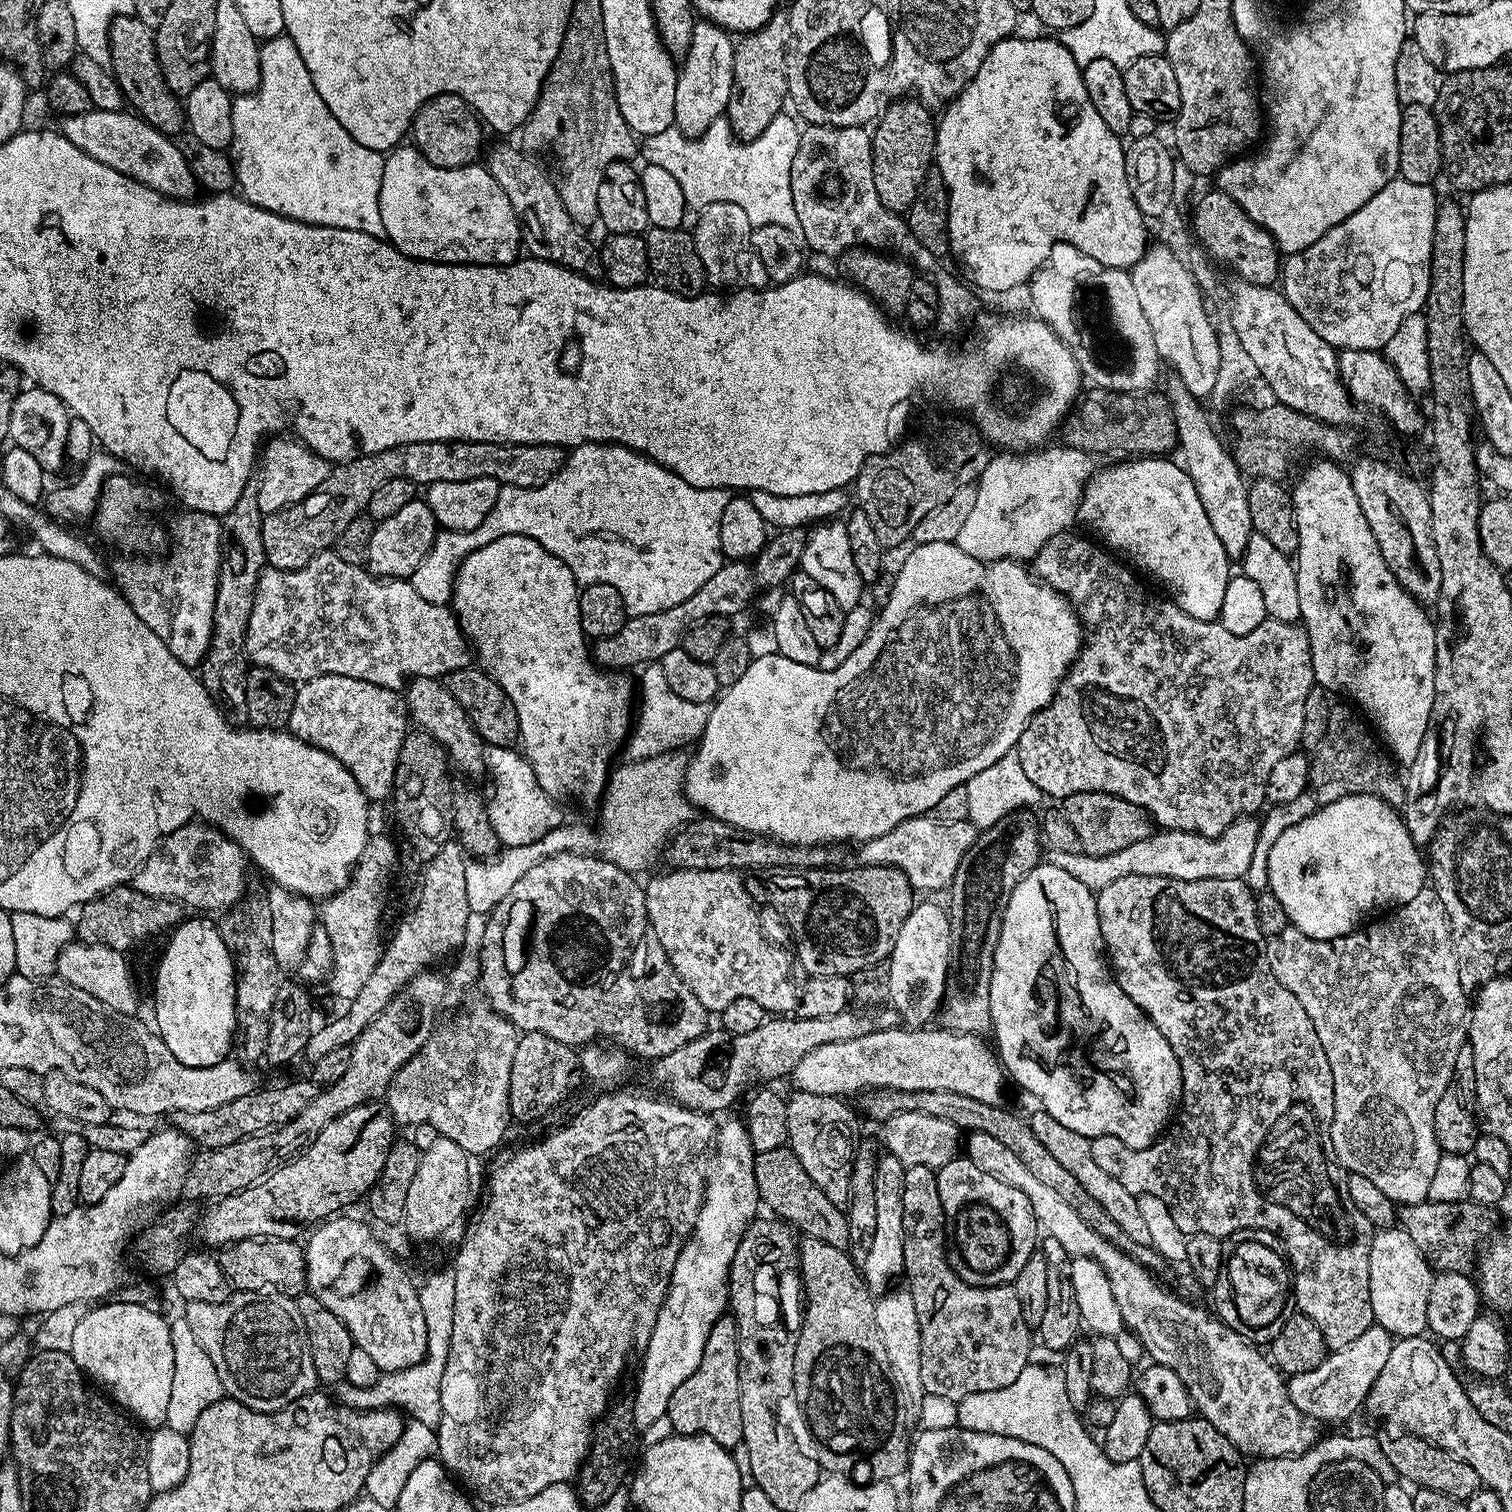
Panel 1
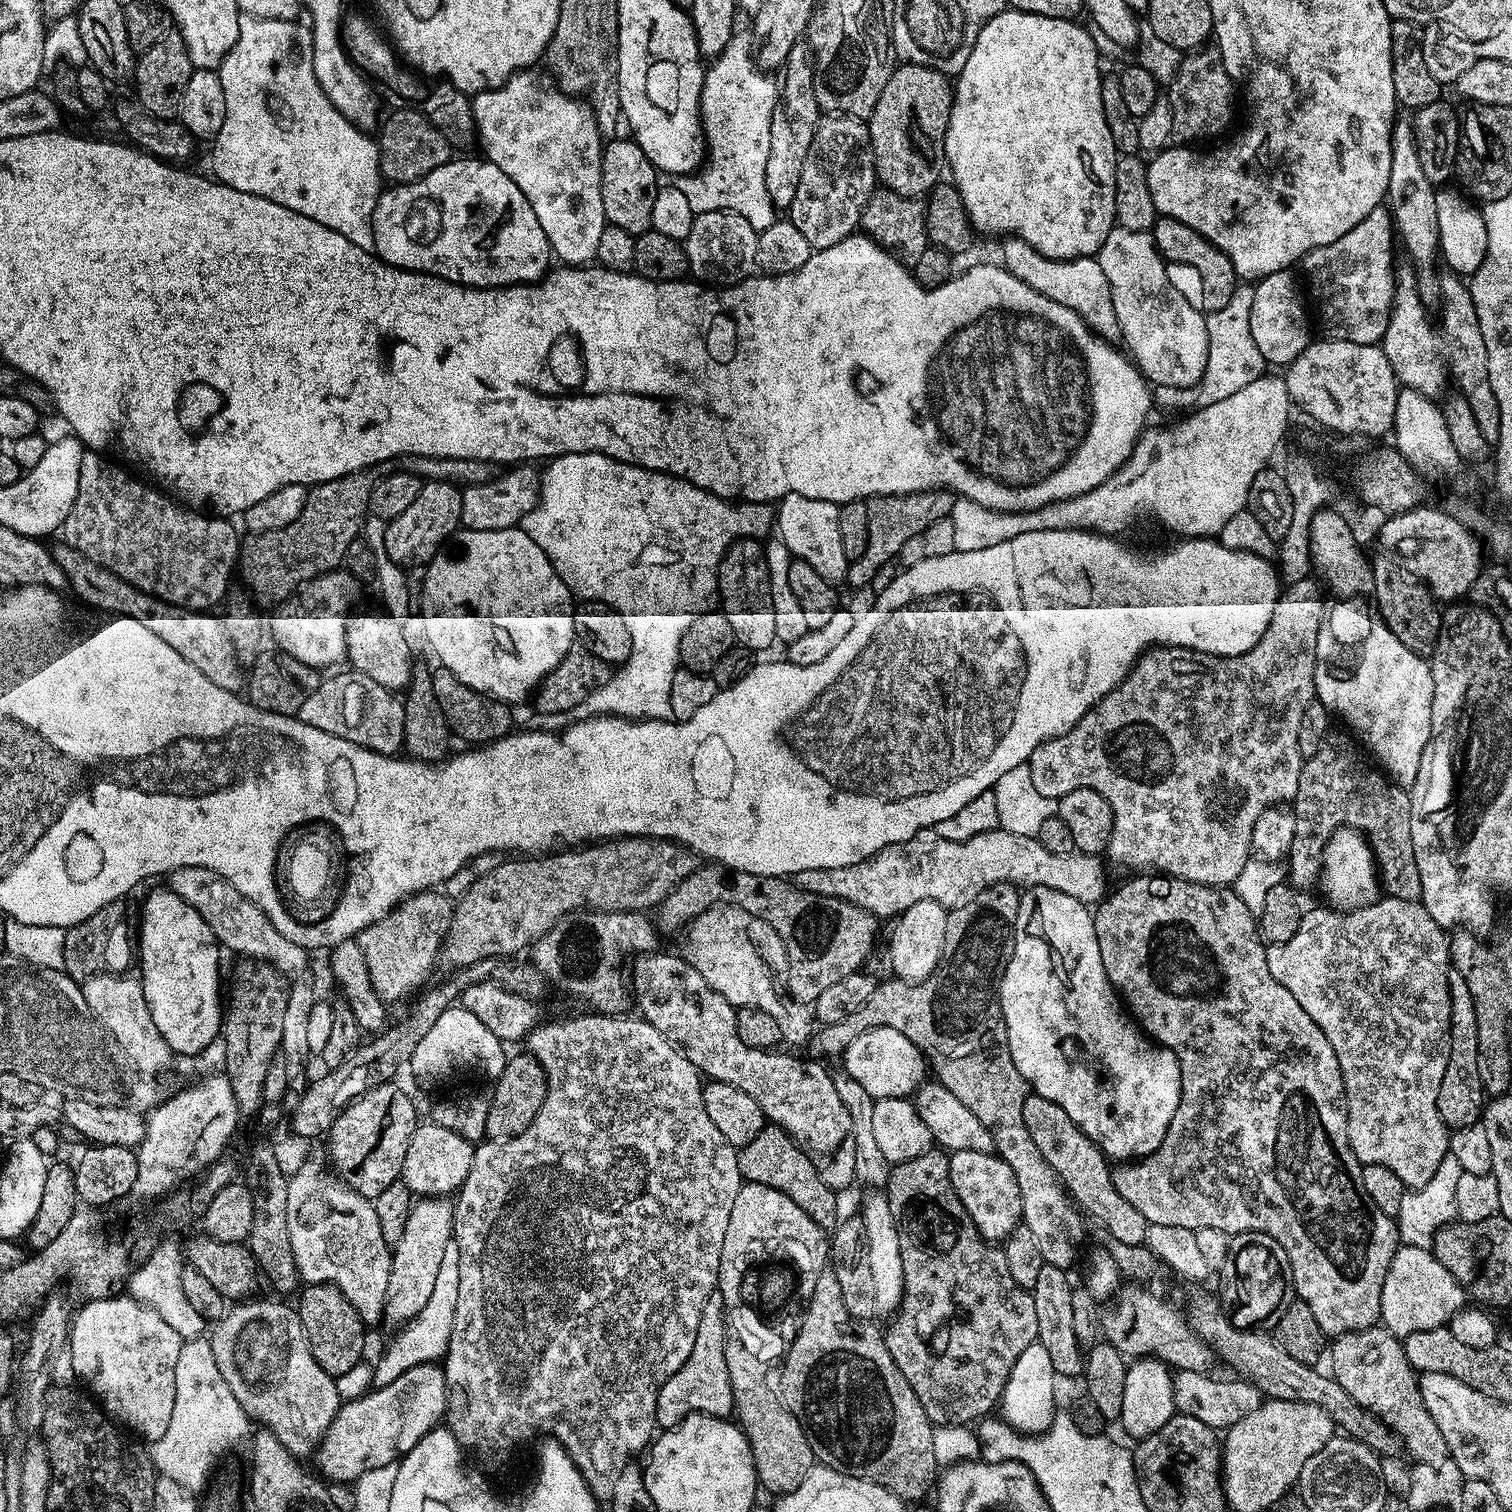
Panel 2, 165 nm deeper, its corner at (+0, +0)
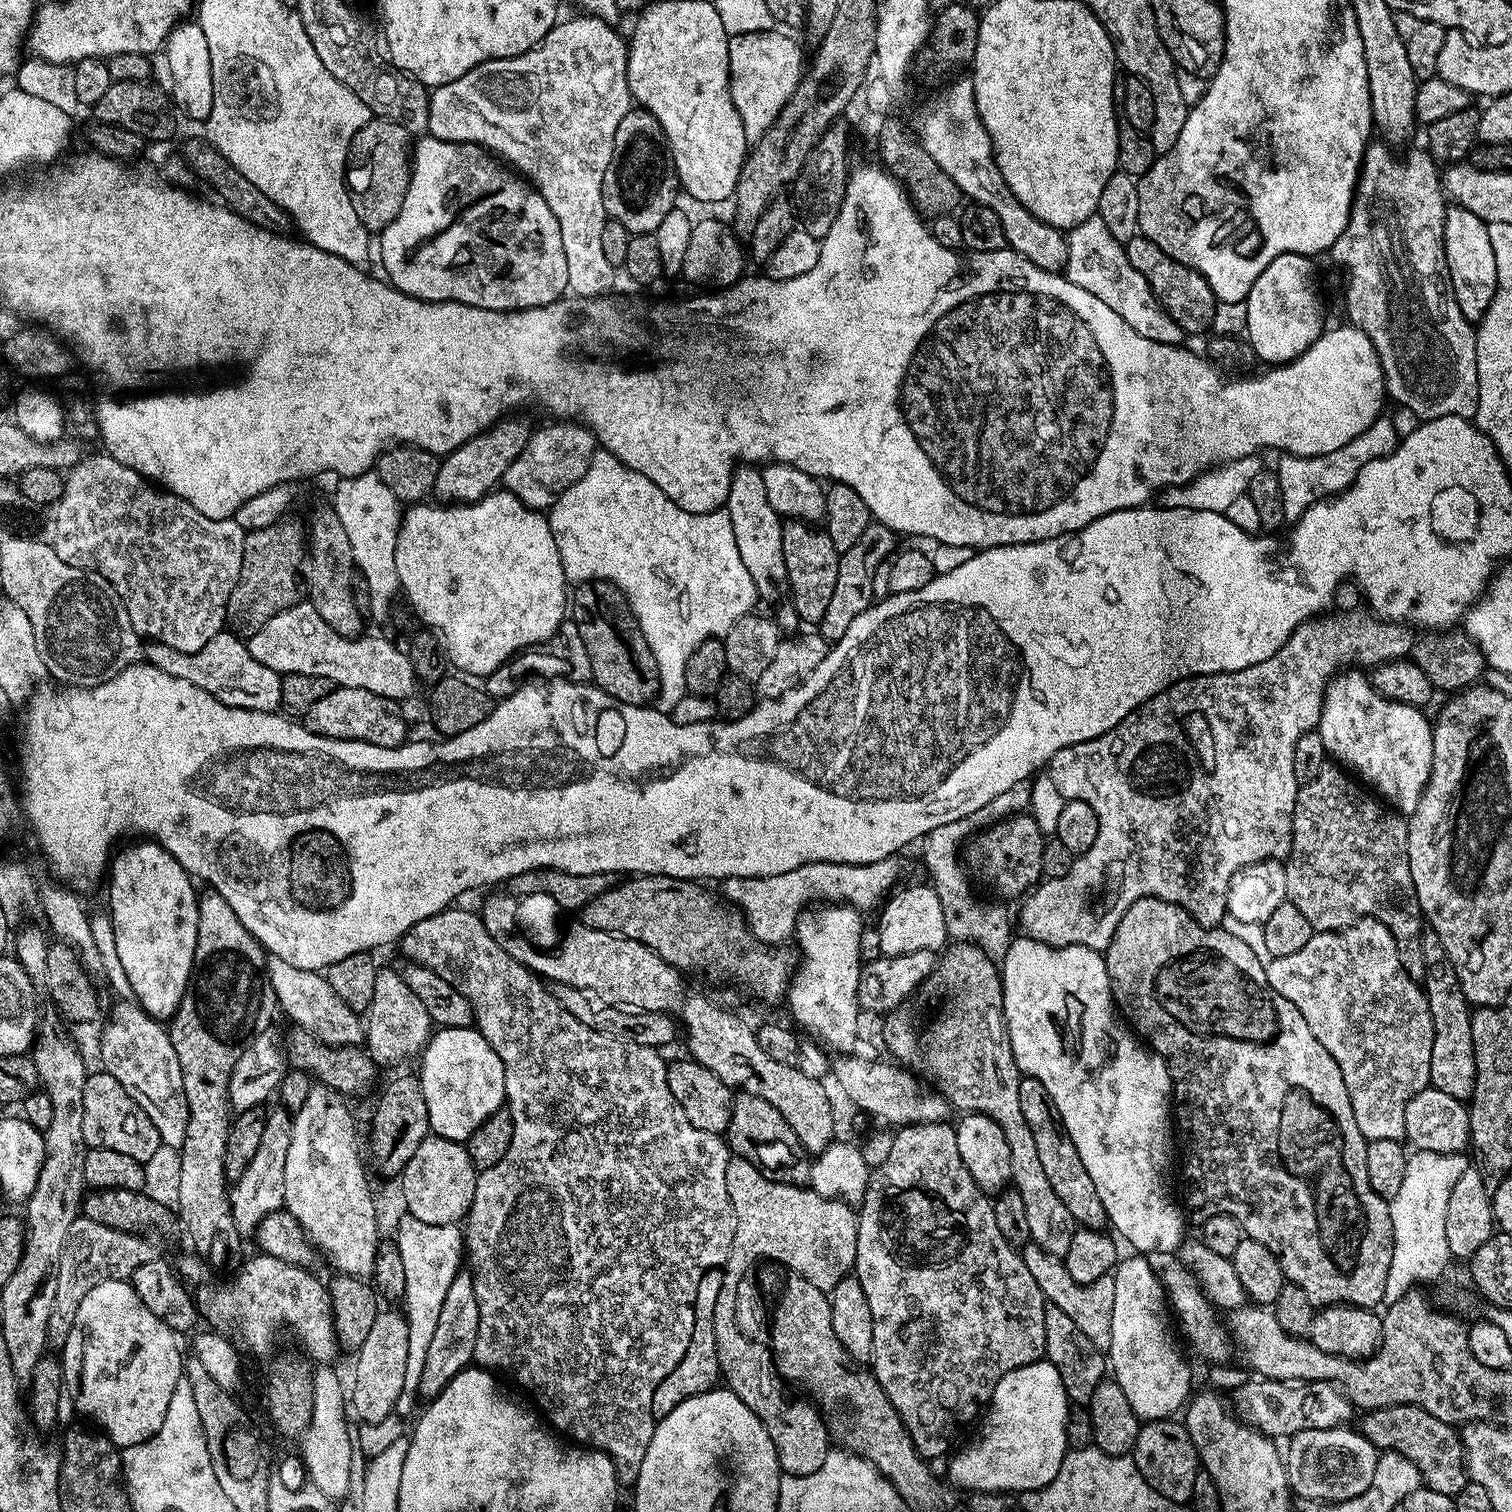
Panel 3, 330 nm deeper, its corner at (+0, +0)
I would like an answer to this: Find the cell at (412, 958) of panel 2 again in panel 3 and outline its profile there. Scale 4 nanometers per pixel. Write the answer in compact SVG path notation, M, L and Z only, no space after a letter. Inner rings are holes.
M449 906L443 912L418 922L403 936L402 945L404 944L404 952L408 955L405 957L411 963L421 964L430 970L434 970L434 974L438 974L446 982L450 982L450 986L454 986L454 990L458 990L458 994L462 994L470 1001L475 1027L486 1038L486 1042L490 1042L490 1046L494 1046L498 1058L502 1058L504 1063L504 1077L506 1078L504 1099L507 1112L513 1118L513 1141L510 1142L510 1148L507 1150L505 1157L496 1166L481 1171L477 1175L472 1207L468 1209L466 1223L462 1228L464 1247L466 1249L466 1264L472 1273L474 1294L478 1298L478 1338L476 1339L472 1358L479 1367L493 1374L505 1372L514 1383L521 1384L526 1391L532 1392L533 1398L536 1399L537 1405L535 1404L535 1407L537 1409L544 1408L544 1412L542 1411L543 1419L557 1433L563 1434L569 1441L575 1442L577 1445L587 1446L597 1452L605 1452L615 1462L617 1481L621 1485L628 1484L628 1486L632 1486L635 1485L638 1478L640 1463L642 1458L646 1458L646 1446L650 1446L650 1438L654 1434L658 1423L657 1417L652 1414L654 1390L658 1390L662 1378L666 1378L666 1374L670 1374L670 1370L674 1370L674 1366L678 1366L678 1362L682 1362L682 1354L686 1354L686 1346L690 1346L690 1334L694 1334L694 1298L698 1294L698 1282L702 1282L702 1274L706 1274L711 1268L723 1266L728 1261L728 1255L732 1249L734 1234L736 1233L736 1215L732 1209L730 1194L726 1194L726 1166L730 1159L730 1149L719 1135L698 1130L692 1125L690 1118L686 1118L686 1114L682 1114L682 1106L678 1106L674 1094L670 1094L668 1064L666 1060L660 1057L663 1055L657 1049L637 1046L636 1044L623 1044L621 1040L615 1040L606 1034L590 1030L590 1026L582 1026L582 1022L578 1022L578 1018L574 1018L574 1014L570 1014L554 999L541 977L526 966L519 964L518 961L512 960L510 954L506 954L506 950L502 950L502 946L498 946L498 942L494 942L494 938L490 938L486 926L481 922L479 915L475 911L467 912L466 909L460 907Z

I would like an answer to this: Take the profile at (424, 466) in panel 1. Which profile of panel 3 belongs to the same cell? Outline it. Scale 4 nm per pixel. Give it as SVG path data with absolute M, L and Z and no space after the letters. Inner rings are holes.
M285 518L279 524L274 526L266 526L262 530L254 530L247 533L244 538L244 553L242 554L242 570L238 574L238 582L234 586L234 590L228 599L228 618L226 621L227 627L231 629L237 636L247 638L258 634L258 630L262 626L266 626L266 622L270 622L270 618L274 618L278 614L282 614L282 610L286 610L290 606L301 603L302 600L302 569L304 567L304 557L306 555L306 532L303 527L300 528L292 521L292 518Z

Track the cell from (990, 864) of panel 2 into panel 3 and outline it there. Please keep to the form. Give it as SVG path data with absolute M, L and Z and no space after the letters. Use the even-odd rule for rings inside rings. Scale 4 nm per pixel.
M895 855L869 864L810 862L806 866L798 866L798 870L786 870L786 874L754 878L732 876L723 881L723 899L742 913L753 941L780 946L793 939L796 919L809 906L823 902L846 904L857 910L865 910L864 908L874 907L876 903L879 905L886 894L891 893L901 883L899 880L904 872L904 864L900 859L899 855Z

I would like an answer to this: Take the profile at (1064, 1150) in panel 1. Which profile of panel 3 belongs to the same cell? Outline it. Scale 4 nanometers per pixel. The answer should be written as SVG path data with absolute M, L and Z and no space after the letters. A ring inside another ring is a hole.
M1024 1076L1020 1081L1018 1102L1022 1106L1022 1114L1030 1126L1030 1134L1034 1134L1034 1147L1038 1149L1038 1159L1042 1162L1042 1171L1046 1179L1058 1194L1058 1199L1065 1204L1066 1210L1075 1218L1081 1228L1103 1229L1108 1224L1108 1215L1102 1206L1102 1198L1090 1178L1086 1174L1086 1166L1074 1146L1074 1142L1065 1133L1064 1125L1060 1123L1056 1108L1052 1104L1050 1094L1034 1079L1033 1076Z

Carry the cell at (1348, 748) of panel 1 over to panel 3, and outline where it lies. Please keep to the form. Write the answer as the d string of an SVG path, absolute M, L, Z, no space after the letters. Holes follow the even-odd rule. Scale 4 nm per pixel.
M1326 762L1322 766L1322 770L1318 770L1318 778L1314 778L1308 784L1300 785L1300 793L1296 795L1294 818L1292 819L1292 848L1288 852L1286 859L1283 861L1283 866L1286 870L1287 903L1298 906L1298 910L1302 910L1302 915L1305 916L1306 922L1310 922L1310 926L1316 932L1339 932L1340 929L1348 928L1358 920L1371 918L1383 922L1384 925L1392 931L1392 937L1395 938L1397 944L1401 946L1407 945L1407 940L1419 941L1421 939L1422 913L1420 910L1420 903L1416 897L1416 891L1414 890L1414 878L1410 874L1408 826L1405 817L1397 814L1395 811L1389 810L1375 795L1365 791L1365 789L1361 787L1361 785L1357 783L1357 781L1353 779L1343 767L1337 766L1332 762Z

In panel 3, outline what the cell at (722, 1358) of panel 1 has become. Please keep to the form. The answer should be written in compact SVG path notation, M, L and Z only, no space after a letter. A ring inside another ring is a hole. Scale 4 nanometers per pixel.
M711 1268L702 1274L702 1282L698 1282L698 1294L694 1298L694 1334L690 1334L690 1346L686 1346L682 1362L678 1362L678 1366L662 1378L658 1390L654 1390L653 1416L659 1418L670 1414L670 1410L674 1410L674 1406L682 1406L686 1398L711 1392L721 1383L718 1344L714 1342L714 1302L718 1302L718 1294L722 1291L725 1291L725 1275L720 1268Z

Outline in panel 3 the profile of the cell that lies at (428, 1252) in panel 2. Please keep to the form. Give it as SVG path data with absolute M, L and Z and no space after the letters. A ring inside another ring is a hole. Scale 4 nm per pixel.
M379 1311L373 1328L369 1331L356 1356L352 1388L348 1392L348 1402L352 1411L367 1425L379 1424L391 1417L404 1387L407 1387L406 1362L409 1361L409 1328L407 1317L399 1311Z

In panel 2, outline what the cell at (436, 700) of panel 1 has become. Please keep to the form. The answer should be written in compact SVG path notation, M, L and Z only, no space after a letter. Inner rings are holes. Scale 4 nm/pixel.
M360 612L357 616L352 614L345 619L344 641L348 651L346 660L351 671L366 674L366 678L374 678L378 686L389 688L396 694L408 687L414 657L412 648L404 637L404 628L400 625L403 623L391 614L380 612Z

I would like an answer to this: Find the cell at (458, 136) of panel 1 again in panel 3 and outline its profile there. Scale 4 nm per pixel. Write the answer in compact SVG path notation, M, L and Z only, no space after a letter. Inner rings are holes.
M369 119L358 134L354 134L352 145L348 151L348 167L346 183L350 202L358 214L358 222L370 234L384 231L394 218L398 218L398 210L402 210L402 202L406 198L408 183L412 177L410 171L410 133L398 120Z

